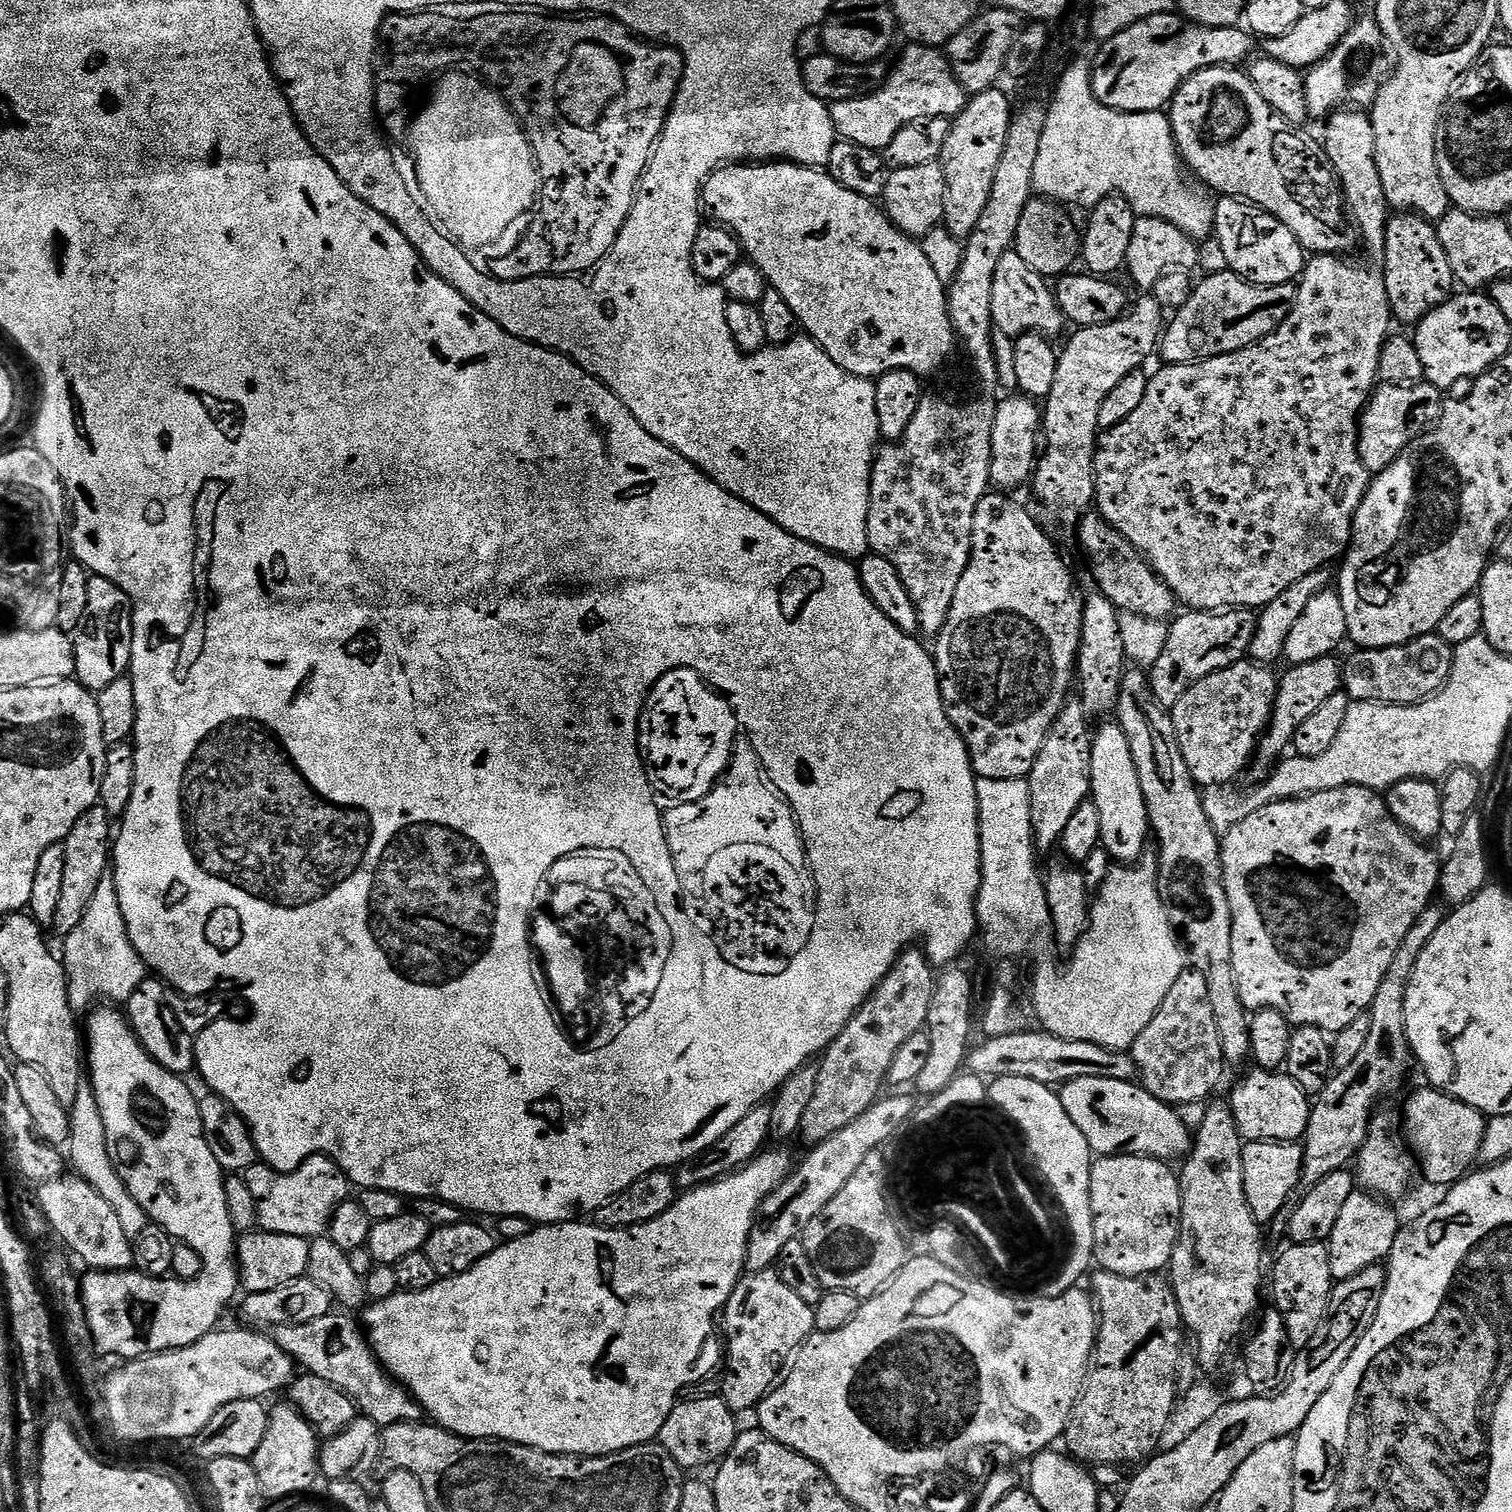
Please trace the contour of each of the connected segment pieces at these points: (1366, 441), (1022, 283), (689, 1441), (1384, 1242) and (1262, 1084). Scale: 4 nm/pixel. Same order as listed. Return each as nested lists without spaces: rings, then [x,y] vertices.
[[[1427,382],[1419,384],[1381,383],[1360,417],[1360,457],[1370,474],[1386,470],[1417,436],[1435,425],[1446,407],[1445,393]]]
[[[1015,250],[1007,252],[1002,262],[998,262],[998,270],[994,270],[994,298],[990,302],[990,310],[995,331],[1011,338],[1027,332],[1038,332],[1056,338],[1066,327],[1064,314],[1056,305],[1056,297],[1049,281],[1030,270],[1030,266],[1018,258]]]
[[[723,1395],[698,1398],[694,1402],[680,1400],[670,1410],[670,1418],[662,1422],[658,1443],[670,1453],[670,1458],[685,1470],[704,1468],[707,1464],[719,1465],[734,1446],[738,1435],[737,1413],[724,1401]]]
[[[1357,1190],[1350,1194],[1338,1217],[1338,1223],[1326,1241],[1333,1281],[1350,1280],[1368,1268],[1387,1261],[1402,1230],[1402,1223],[1392,1208],[1395,1207],[1391,1203],[1367,1190]]]
[[[1253,1067],[1252,1073],[1232,1092],[1230,1107],[1234,1122],[1245,1142],[1270,1142],[1286,1144],[1296,1142],[1304,1135],[1310,1122],[1312,1104],[1309,1093],[1298,1086],[1287,1074],[1280,1070]]]

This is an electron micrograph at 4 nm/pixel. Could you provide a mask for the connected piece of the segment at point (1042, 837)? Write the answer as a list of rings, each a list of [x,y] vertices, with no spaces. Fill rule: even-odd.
[[[1069,699],[1050,726],[1046,742],[1032,767],[1032,773],[1026,777],[1030,786],[1032,834],[1037,853],[1057,851],[1062,830],[1066,830],[1074,810],[1078,810],[1078,806],[1082,806],[1082,802],[1089,799],[1092,791],[1090,758],[1093,733],[1090,728],[1088,732],[1088,723],[1090,717],[1083,704],[1079,699]]]

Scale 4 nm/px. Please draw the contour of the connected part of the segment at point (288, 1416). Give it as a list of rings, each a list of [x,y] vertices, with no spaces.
[[[283,1402],[268,1413],[266,1438],[253,1454],[251,1461],[258,1474],[265,1501],[275,1502],[308,1494],[320,1476],[321,1437],[309,1420],[291,1402]]]

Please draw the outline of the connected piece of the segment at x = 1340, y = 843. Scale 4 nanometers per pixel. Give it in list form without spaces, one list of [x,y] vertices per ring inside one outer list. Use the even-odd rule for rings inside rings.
[[[1342,786],[1338,790],[1322,790],[1318,794],[1310,794],[1303,800],[1283,800],[1262,806],[1262,810],[1254,810],[1250,818],[1242,818],[1238,826],[1223,833],[1220,861],[1232,915],[1230,954],[1242,1006],[1252,1014],[1263,1008],[1273,1008],[1296,1028],[1321,1028],[1329,1034],[1346,1030],[1350,1022],[1365,1015],[1378,994],[1378,986],[1382,986],[1382,978],[1386,978],[1386,970],[1390,970],[1390,962],[1394,962],[1394,954],[1398,954],[1398,946],[1402,946],[1406,934],[1410,934],[1410,926],[1414,926],[1428,905],[1433,903],[1440,887],[1441,857],[1436,857],[1435,850],[1427,848],[1423,843],[1427,844],[1396,819],[1388,807],[1387,799],[1377,789],[1362,786]]]

